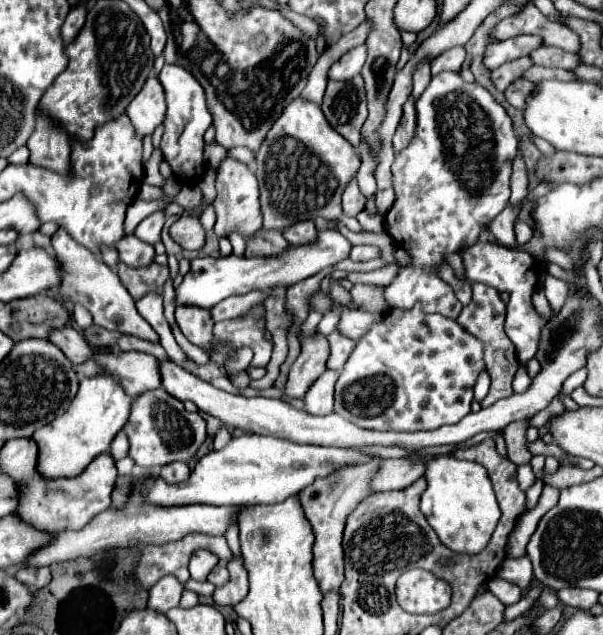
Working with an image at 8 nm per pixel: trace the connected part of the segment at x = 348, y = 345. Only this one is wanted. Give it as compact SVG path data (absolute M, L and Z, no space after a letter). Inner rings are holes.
M334 331L328 335L328 343L330 343L330 357L328 357L326 367L340 371L348 359L348 355L354 351L356 341L348 339L346 335L340 335L340 331Z

